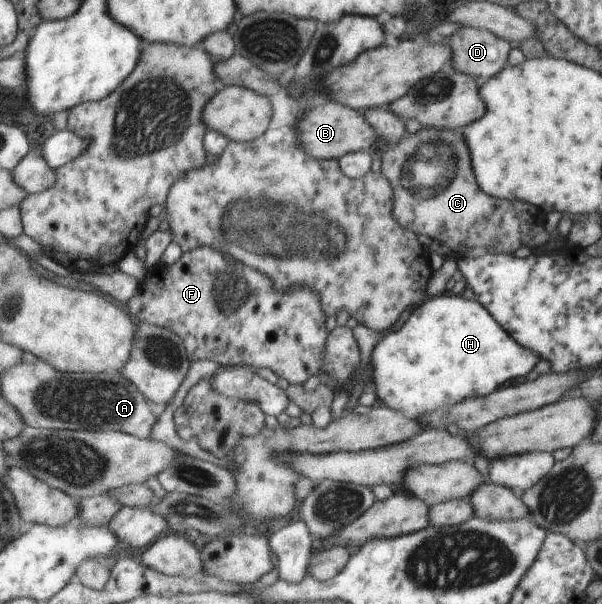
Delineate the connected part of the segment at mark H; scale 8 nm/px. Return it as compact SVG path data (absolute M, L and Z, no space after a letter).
M446 292L427 297L413 308L410 317L398 331L382 336L371 354L373 375L370 388L382 405L412 419L436 409L448 409L468 398L490 395L503 385L520 381L532 371L538 360L538 353L522 349L522 345L518 345L478 301Z

